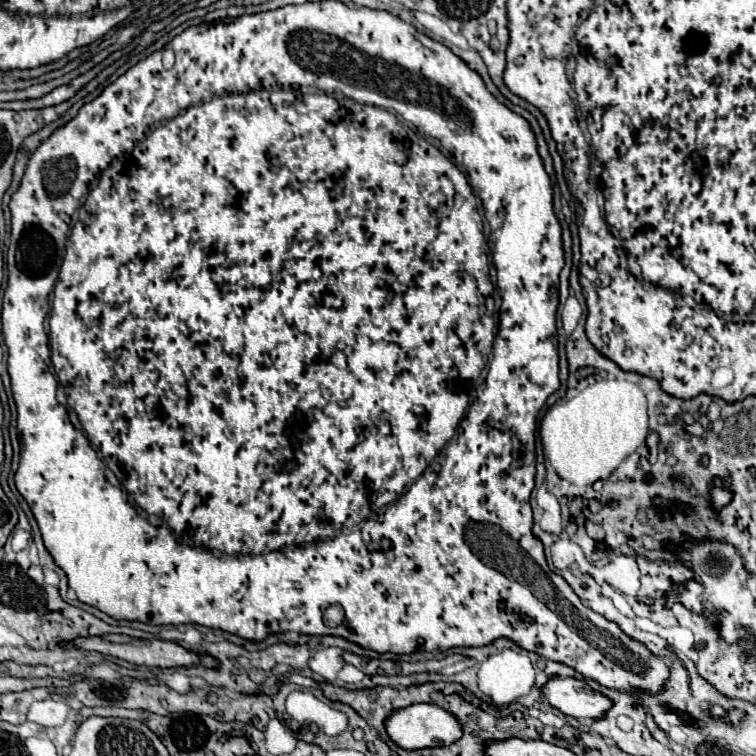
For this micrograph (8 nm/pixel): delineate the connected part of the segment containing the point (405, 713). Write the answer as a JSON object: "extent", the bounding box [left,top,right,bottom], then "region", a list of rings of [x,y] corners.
{"extent":[384,704,460,750],"region":[[[412,704],[406,708],[398,708],[384,720],[384,726],[392,742],[406,750],[416,750],[426,746],[444,746],[460,738],[460,724],[456,724],[456,718],[444,712],[436,704]]]}

